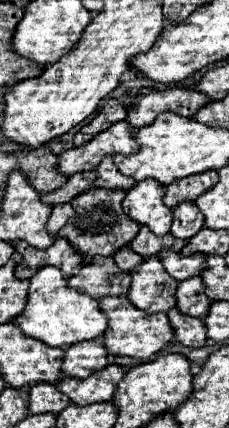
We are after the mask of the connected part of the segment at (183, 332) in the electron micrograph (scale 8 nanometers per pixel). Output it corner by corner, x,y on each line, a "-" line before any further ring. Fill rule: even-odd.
176,308
168,312
170,324
174,328
176,340
180,340
188,348
202,348
206,344
206,324
200,318
184,316

